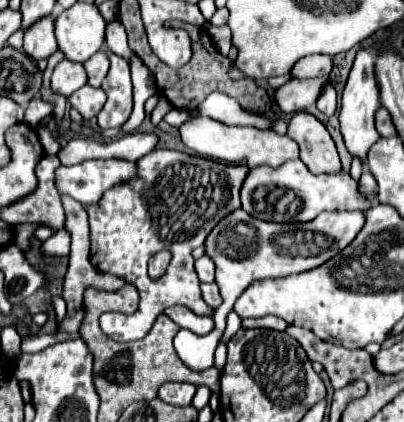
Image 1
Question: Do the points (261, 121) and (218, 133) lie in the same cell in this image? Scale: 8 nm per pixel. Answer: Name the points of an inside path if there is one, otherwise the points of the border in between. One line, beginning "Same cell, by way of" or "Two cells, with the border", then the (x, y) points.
Two cells, with the border (190, 117), (214, 118), (215, 120), (222, 122), (223, 124), (252, 126), (255, 128), (272, 130)

